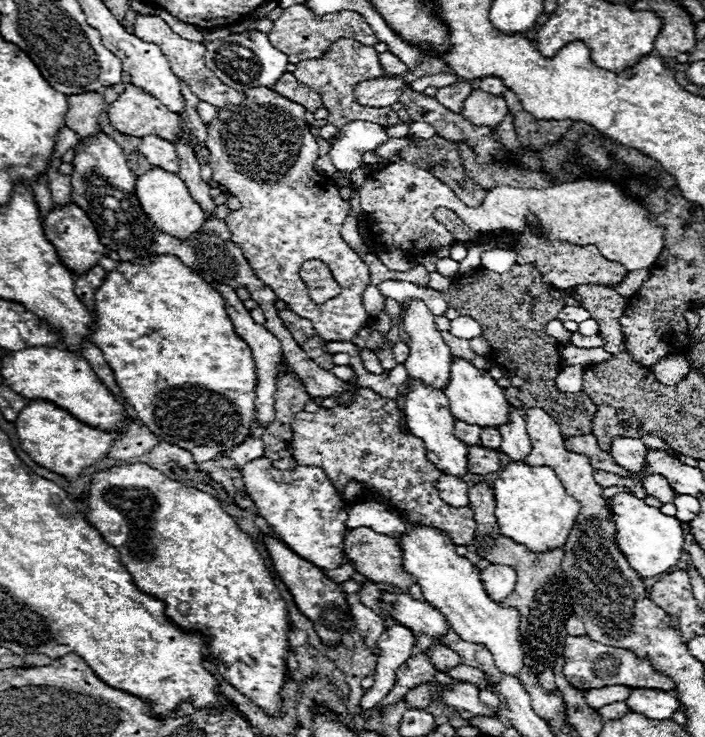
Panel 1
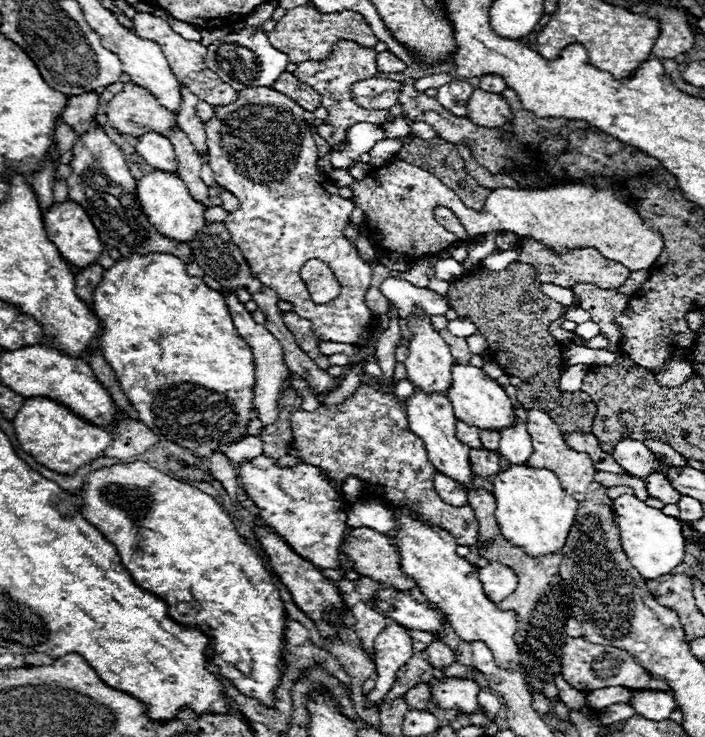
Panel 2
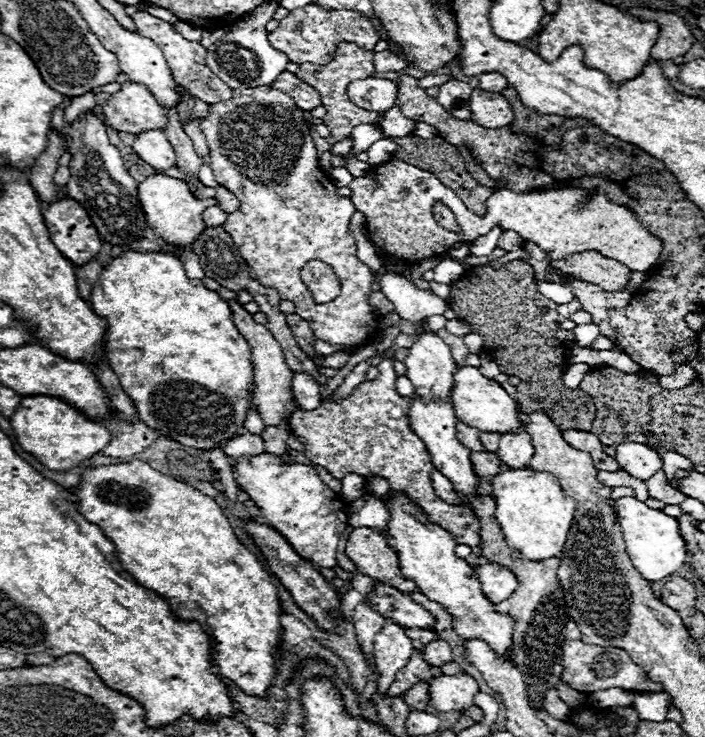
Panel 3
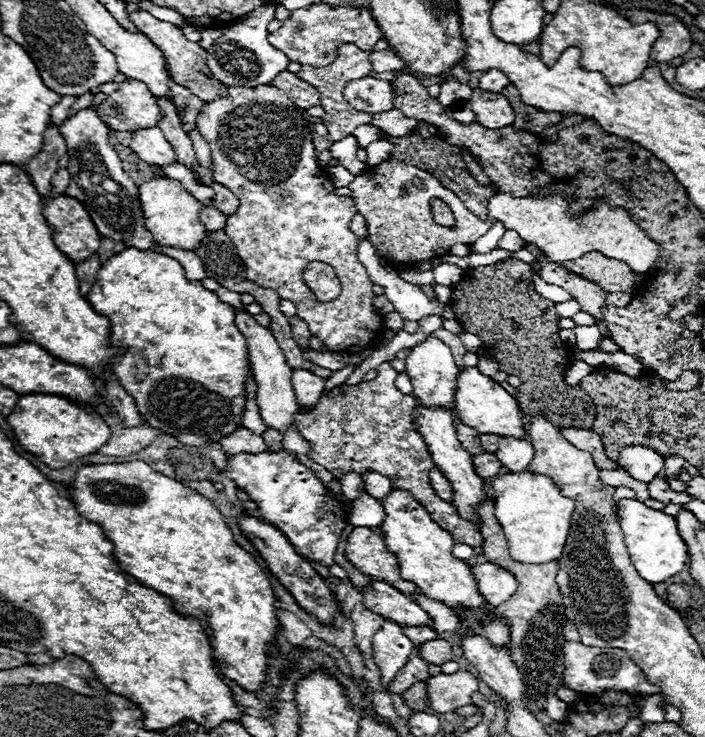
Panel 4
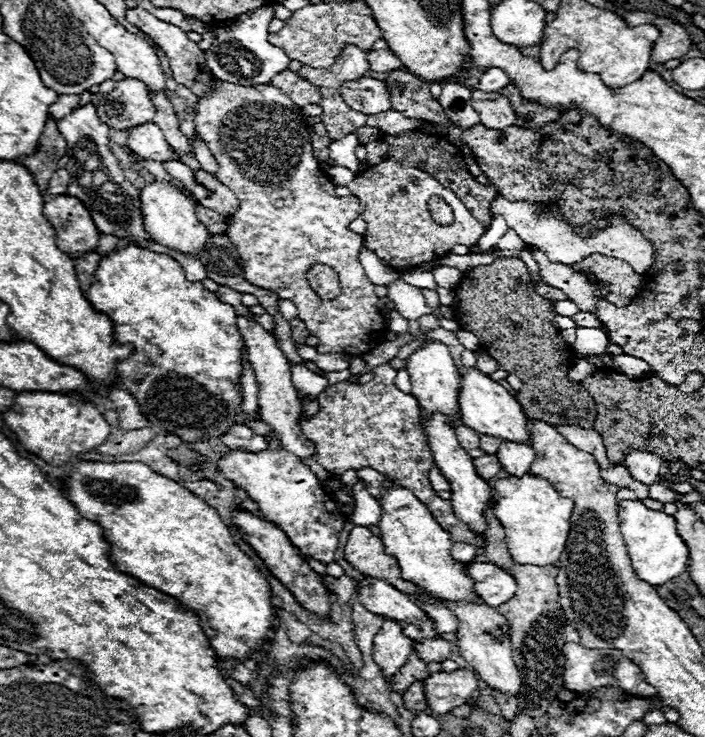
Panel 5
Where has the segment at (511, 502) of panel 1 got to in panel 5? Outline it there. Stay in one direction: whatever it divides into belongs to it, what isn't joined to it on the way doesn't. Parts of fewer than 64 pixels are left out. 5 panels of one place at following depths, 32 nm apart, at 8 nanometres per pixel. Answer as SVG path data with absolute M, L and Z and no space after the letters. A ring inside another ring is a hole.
M524 474L524 476L506 476L496 480L492 488L494 498L494 514L504 526L508 550L514 562L518 564L554 564L564 552L568 532L570 532L570 516L574 510L574 502L562 498L556 488L542 476Z

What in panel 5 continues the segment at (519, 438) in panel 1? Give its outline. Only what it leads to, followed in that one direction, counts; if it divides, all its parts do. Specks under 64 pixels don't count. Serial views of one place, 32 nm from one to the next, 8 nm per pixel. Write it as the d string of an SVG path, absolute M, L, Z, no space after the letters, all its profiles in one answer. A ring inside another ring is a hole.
M502 440L502 448L496 452L502 468L512 476L524 476L530 468L530 462L534 460L534 448L528 442L510 442Z

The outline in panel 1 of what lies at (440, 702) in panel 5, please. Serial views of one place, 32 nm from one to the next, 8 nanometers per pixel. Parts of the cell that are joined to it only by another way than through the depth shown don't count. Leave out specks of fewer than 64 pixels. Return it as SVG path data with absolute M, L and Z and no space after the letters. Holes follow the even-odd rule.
M458 682L452 690L444 690L440 694L442 702L456 708L456 712L460 716L464 716L466 720L472 720L474 716L490 716L490 718L498 718L500 710L492 710L488 708L484 702L480 702L478 698L478 688L474 684L466 684L466 682Z

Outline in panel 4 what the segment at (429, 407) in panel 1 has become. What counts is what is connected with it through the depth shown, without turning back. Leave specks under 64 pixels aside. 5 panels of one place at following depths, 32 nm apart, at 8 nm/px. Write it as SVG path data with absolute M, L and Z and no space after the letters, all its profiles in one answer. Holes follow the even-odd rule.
M416 402L416 408L414 408L414 426L424 436L426 446L430 448L434 466L450 480L450 484L454 484L454 494L456 496L454 496L452 504L458 508L460 516L462 518L472 518L472 520L480 522L480 518L476 514L476 504L480 500L484 500L486 494L482 492L482 480L480 480L480 476L474 472L472 456L468 454L468 450L456 438L456 418L454 418L454 412L450 408L440 408L440 406L426 408L420 402Z

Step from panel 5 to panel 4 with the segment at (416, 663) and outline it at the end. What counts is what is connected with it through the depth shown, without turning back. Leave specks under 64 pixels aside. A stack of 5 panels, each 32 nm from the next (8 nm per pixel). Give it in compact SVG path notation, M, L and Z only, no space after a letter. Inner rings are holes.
M414 652L410 656L410 660L406 662L404 668L398 670L398 674L394 676L388 692L390 694L404 694L412 684L416 682L424 682L430 678L430 672L428 672L428 662L424 662L418 652Z

